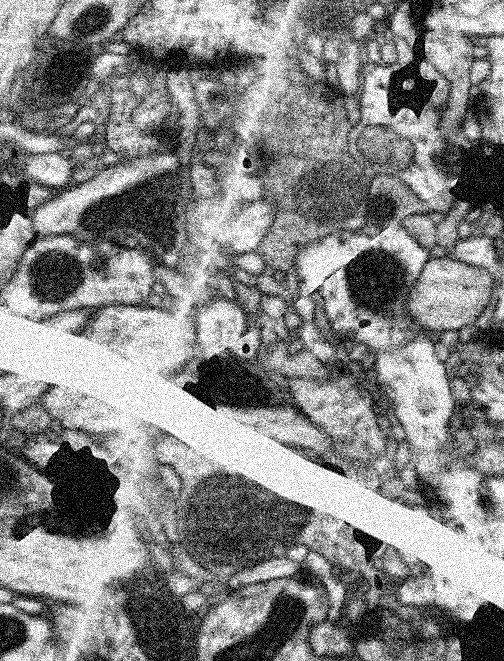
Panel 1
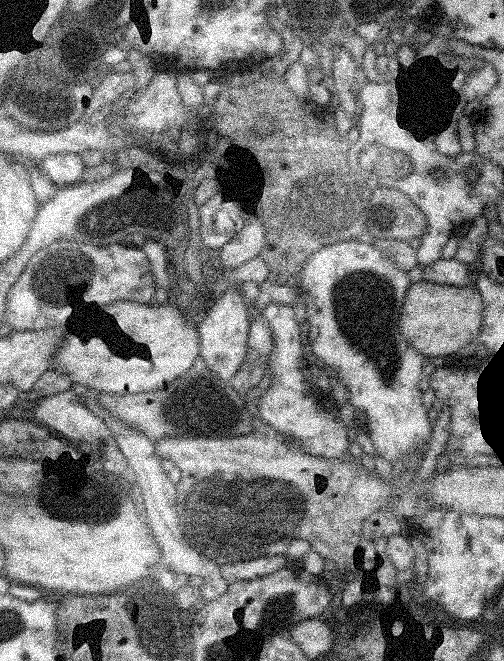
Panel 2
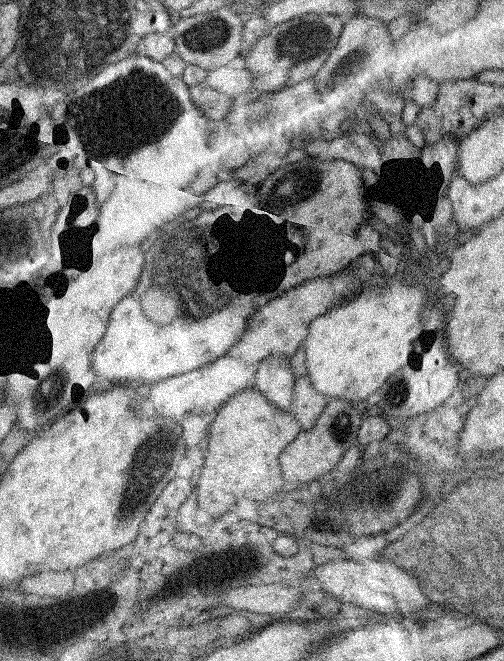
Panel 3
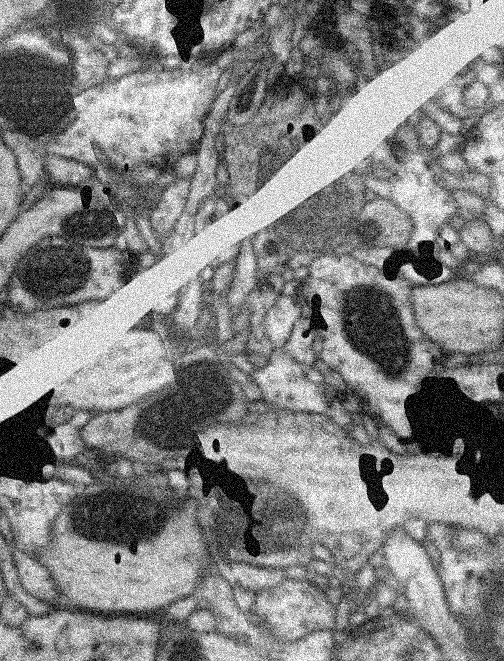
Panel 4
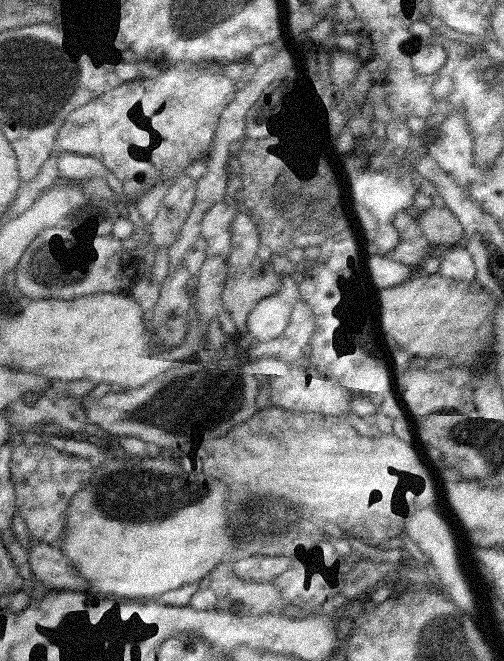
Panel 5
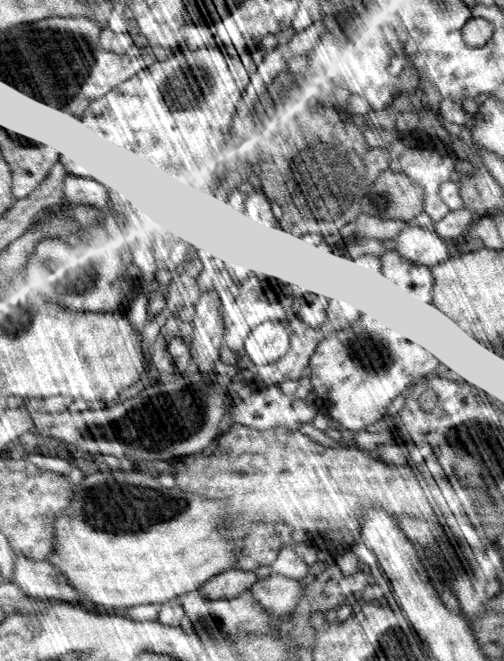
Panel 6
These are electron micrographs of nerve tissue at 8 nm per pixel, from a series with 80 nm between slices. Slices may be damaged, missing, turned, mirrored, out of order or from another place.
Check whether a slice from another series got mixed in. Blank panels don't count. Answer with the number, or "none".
3

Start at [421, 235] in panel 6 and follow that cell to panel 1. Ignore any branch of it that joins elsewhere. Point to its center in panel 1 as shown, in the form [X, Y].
[478, 251]

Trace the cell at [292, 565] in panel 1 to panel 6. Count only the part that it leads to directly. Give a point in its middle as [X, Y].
[230, 585]

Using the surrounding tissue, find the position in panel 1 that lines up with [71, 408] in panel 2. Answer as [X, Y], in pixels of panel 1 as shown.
[48, 446]

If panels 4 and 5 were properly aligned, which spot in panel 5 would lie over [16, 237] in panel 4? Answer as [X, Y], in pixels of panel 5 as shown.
[18, 232]

